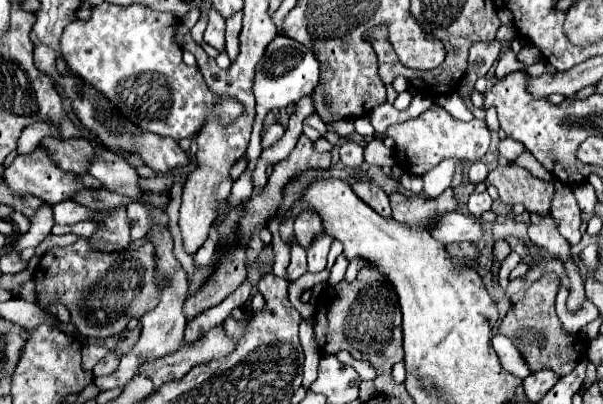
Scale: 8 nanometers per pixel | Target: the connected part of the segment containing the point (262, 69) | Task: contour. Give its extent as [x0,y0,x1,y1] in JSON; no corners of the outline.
[229,36,319,206]

